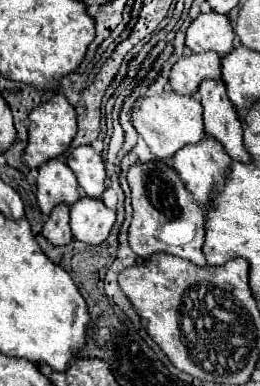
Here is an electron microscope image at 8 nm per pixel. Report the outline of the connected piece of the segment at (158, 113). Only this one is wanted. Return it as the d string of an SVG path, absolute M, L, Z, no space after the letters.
M166 89L158 95L138 99L136 107L130 109L130 123L140 133L140 137L148 143L150 151L160 159L172 157L180 147L188 143L196 143L204 135L200 101L194 95L182 97L180 93L174 93L172 89Z

